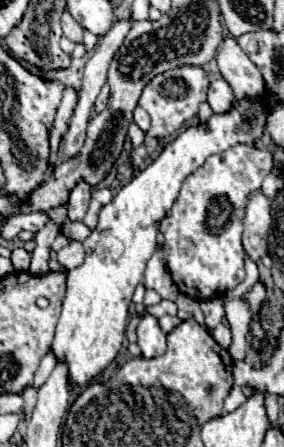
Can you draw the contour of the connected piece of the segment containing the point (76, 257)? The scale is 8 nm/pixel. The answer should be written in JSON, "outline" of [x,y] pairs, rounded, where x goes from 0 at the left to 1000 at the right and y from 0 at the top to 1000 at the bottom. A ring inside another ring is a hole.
{"outline":[[[285,541],[246,544],[201,564],[201,584],[236,604],[282,595],[299,579],[299,562]]]}

